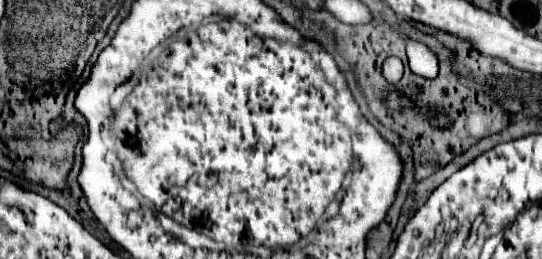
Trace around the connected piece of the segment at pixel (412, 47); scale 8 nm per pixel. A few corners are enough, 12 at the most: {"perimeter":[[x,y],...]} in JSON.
{"perimeter":[[408,42],[410,70],[438,76],[438,58],[428,46]]}

